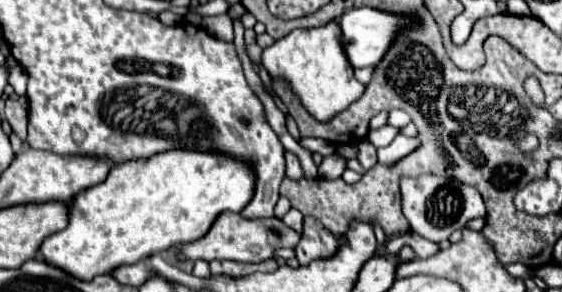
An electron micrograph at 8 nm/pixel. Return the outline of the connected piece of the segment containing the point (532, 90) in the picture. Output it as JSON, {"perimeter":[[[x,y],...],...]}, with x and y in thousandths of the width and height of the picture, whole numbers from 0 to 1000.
{"perimeter":[[[941,264],[934,277],[932,301],[938,325],[956,356],[956,363],[966,363],[968,322],[952,264]]]}

